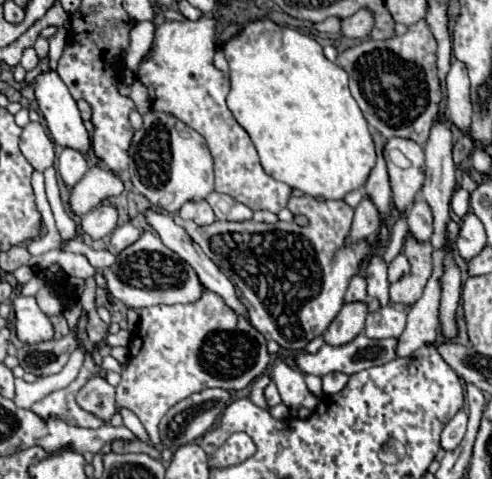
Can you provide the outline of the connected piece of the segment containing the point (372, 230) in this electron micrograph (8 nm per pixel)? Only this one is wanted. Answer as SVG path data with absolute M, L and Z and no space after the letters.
M364 196L364 200L354 210L354 222L348 236L348 242L356 242L362 238L372 238L382 226L382 216L378 212L378 206L370 200L370 196Z

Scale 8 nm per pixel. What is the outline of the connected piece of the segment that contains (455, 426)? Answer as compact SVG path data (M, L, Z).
M460 410L442 430L442 440L440 440L440 446L444 450L454 450L462 438L464 438L464 432L466 432L466 424L468 424L468 414L464 410Z

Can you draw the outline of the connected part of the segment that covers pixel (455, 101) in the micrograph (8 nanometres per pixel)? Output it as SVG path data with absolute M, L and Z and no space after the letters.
M460 60L452 62L452 68L446 78L446 88L448 88L446 114L454 126L468 132L470 116L472 116L472 104L470 104L470 92L468 92L470 82L466 74L466 64L462 64Z

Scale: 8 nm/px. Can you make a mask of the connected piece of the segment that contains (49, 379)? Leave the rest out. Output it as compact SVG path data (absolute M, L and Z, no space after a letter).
M74 350L72 356L70 356L70 360L68 360L68 364L58 374L46 376L46 378L38 378L36 382L24 382L22 378L18 378L16 380L14 402L18 404L18 408L30 408L34 402L42 400L50 392L66 388L70 382L76 380L82 362L84 362L84 352L82 350Z

